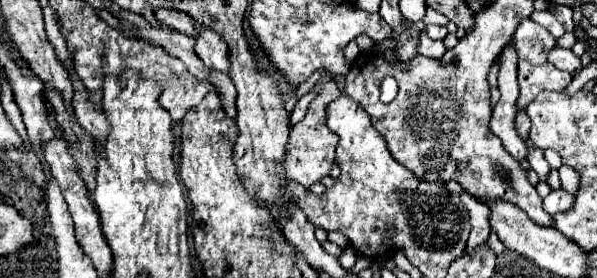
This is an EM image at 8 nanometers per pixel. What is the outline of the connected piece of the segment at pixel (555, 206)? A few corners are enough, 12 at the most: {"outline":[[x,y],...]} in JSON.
{"outline":[[564,189],[544,197],[544,211],[562,213],[574,205],[574,195]]}

